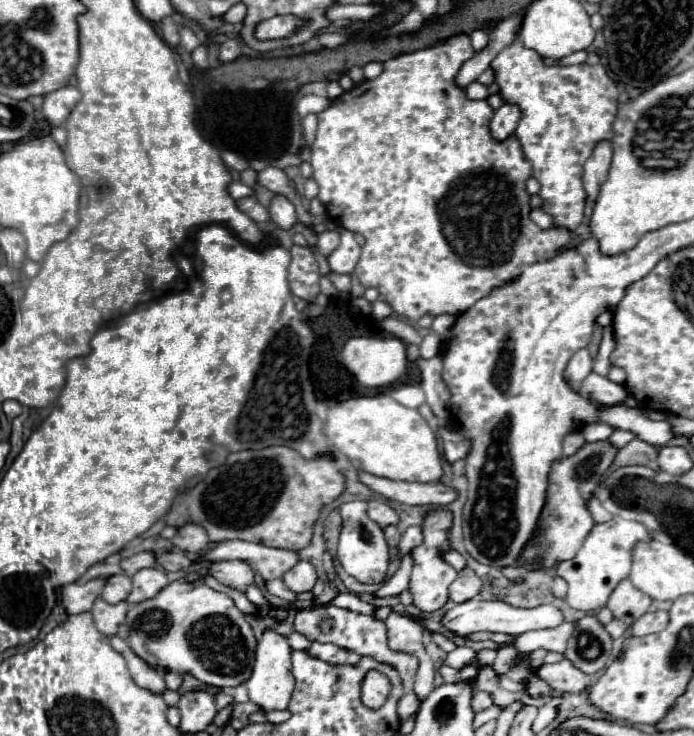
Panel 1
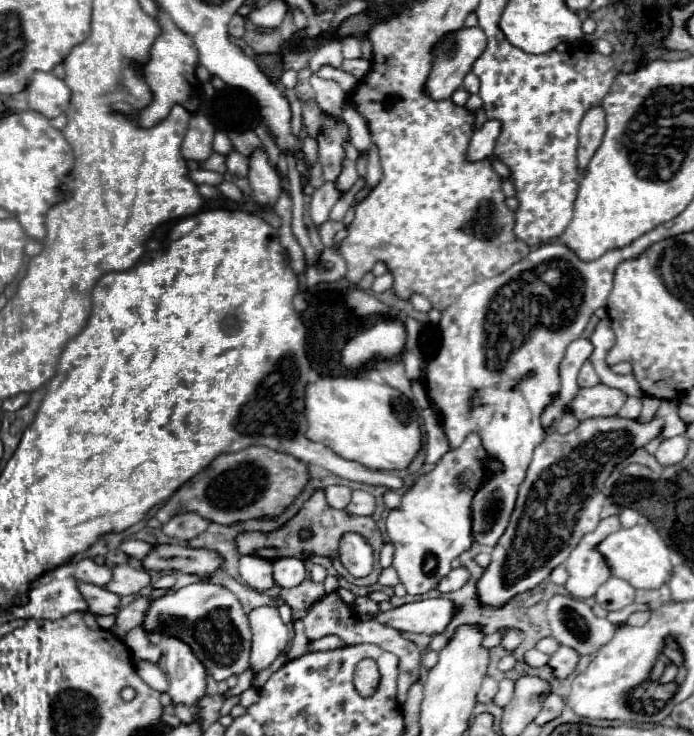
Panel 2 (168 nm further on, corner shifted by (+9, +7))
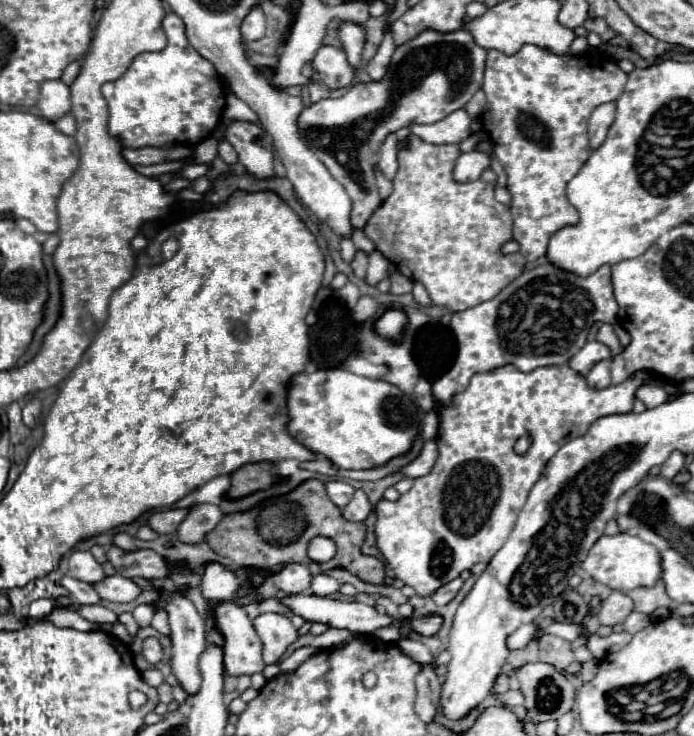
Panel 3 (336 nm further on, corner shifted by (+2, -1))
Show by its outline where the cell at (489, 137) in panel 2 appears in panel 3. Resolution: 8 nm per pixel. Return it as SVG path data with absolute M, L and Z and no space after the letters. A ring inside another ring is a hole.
M472 150L466 154L460 154L454 166L454 180L456 182L474 182L480 178L480 174L490 166L490 158L484 152Z

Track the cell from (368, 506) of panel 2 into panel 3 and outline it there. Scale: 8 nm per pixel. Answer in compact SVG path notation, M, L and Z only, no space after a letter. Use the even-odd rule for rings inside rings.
M356 490L352 500L342 508L342 516L352 522L362 522L370 514L370 510L372 510L372 506L370 506L364 490Z

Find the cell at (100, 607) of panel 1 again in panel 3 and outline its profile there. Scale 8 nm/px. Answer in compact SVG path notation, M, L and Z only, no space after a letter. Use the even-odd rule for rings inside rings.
M64 576L60 580L60 584L70 592L70 598L78 604L100 604L100 596L96 594L96 590L86 584L86 582L80 582L76 578L70 578L70 576Z

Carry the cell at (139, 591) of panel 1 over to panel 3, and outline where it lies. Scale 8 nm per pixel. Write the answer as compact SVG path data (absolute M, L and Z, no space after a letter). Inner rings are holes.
M120 574L106 576L104 580L100 580L92 586L100 594L100 598L108 600L108 602L134 602L138 598L138 594L142 592L140 586L136 586L132 580L128 580Z

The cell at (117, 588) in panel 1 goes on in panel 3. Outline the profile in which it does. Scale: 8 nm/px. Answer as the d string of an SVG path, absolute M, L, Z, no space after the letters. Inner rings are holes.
M74 550L70 554L70 568L68 568L68 576L94 584L106 578L102 566L96 562L96 558L88 552L88 550Z

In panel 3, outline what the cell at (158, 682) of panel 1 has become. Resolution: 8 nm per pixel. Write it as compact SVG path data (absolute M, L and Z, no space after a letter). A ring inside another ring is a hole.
M54 608L52 614L48 614L48 616L42 618L42 620L44 620L44 622L50 620L50 622L52 622L54 626L58 626L58 628L74 628L74 630L86 630L86 632L98 628L98 624L84 620L80 614L68 610L68 608Z

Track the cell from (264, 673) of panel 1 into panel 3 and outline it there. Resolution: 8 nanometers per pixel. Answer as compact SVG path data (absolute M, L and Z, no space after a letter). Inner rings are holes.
M260 614L254 620L254 628L264 644L264 662L274 664L286 648L298 638L296 628L284 614Z

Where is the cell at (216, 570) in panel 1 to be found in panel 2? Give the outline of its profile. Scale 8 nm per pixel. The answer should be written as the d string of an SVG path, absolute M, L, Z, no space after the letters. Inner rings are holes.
M157 544L151 554L141 562L147 570L173 570L173 572L185 572L185 574L213 574L219 568L223 568L225 560L219 552L207 550L207 548L189 548L179 544Z

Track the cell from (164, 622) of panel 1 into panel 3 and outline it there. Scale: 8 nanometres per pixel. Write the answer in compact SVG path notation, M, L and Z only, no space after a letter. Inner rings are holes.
M226 602L216 610L218 628L226 638L224 644L224 668L228 674L256 674L264 670L260 638L248 620L242 606Z

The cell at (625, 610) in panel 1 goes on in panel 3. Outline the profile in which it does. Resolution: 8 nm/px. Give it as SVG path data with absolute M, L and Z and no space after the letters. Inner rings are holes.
M612 592L602 604L598 612L598 620L602 626L616 626L622 624L624 618L634 610L632 600L624 592Z

